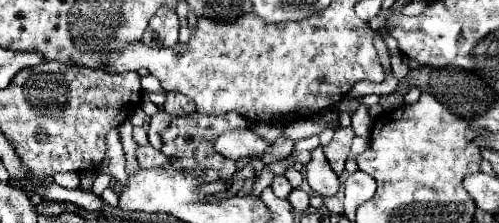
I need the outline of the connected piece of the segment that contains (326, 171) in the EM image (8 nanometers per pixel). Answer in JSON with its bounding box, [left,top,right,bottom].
[306,147,340,195]

